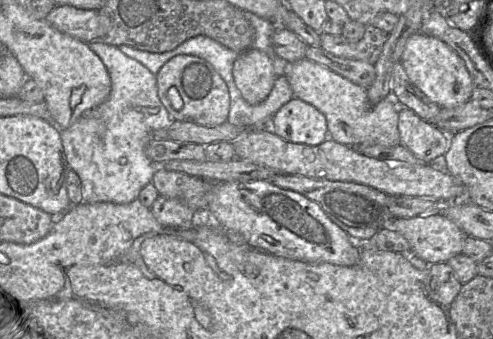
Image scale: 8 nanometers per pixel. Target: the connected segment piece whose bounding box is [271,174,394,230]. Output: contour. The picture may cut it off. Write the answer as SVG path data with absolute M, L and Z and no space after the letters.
M277 174L271 183L279 188L300 193L318 203L329 218L337 219L349 227L379 230L389 226L394 219L387 205L388 195L367 185L282 174Z

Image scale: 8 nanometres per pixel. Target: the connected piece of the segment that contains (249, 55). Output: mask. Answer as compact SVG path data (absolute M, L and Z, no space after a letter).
M255 48L239 53L232 73L242 97L252 105L267 98L277 78L270 58Z

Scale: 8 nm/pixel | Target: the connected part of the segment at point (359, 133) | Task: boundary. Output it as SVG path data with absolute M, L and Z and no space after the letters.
M307 58L290 64L286 77L294 97L313 105L324 114L328 138L344 145L375 143L390 147L400 144L398 108L392 103L390 96L371 105L366 88Z

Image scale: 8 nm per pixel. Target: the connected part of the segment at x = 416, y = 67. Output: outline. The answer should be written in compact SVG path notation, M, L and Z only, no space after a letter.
M422 32L412 34L406 41L401 64L410 81L439 107L453 108L471 99L474 83L464 61L437 37Z

